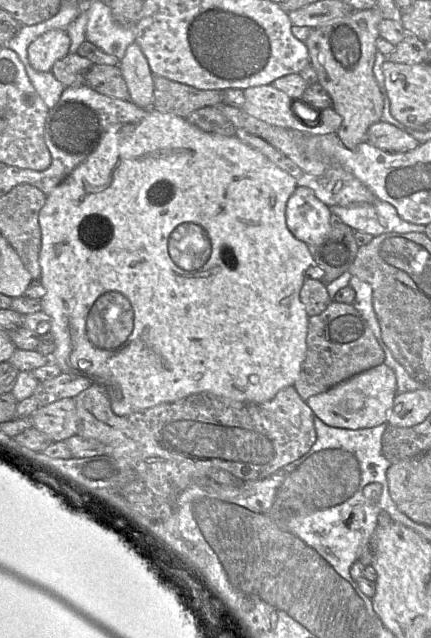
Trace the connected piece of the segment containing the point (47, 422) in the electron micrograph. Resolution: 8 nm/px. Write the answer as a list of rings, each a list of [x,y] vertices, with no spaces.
[[[75,397],[62,398],[40,406],[31,416],[34,427],[49,435],[54,442],[77,435]]]

